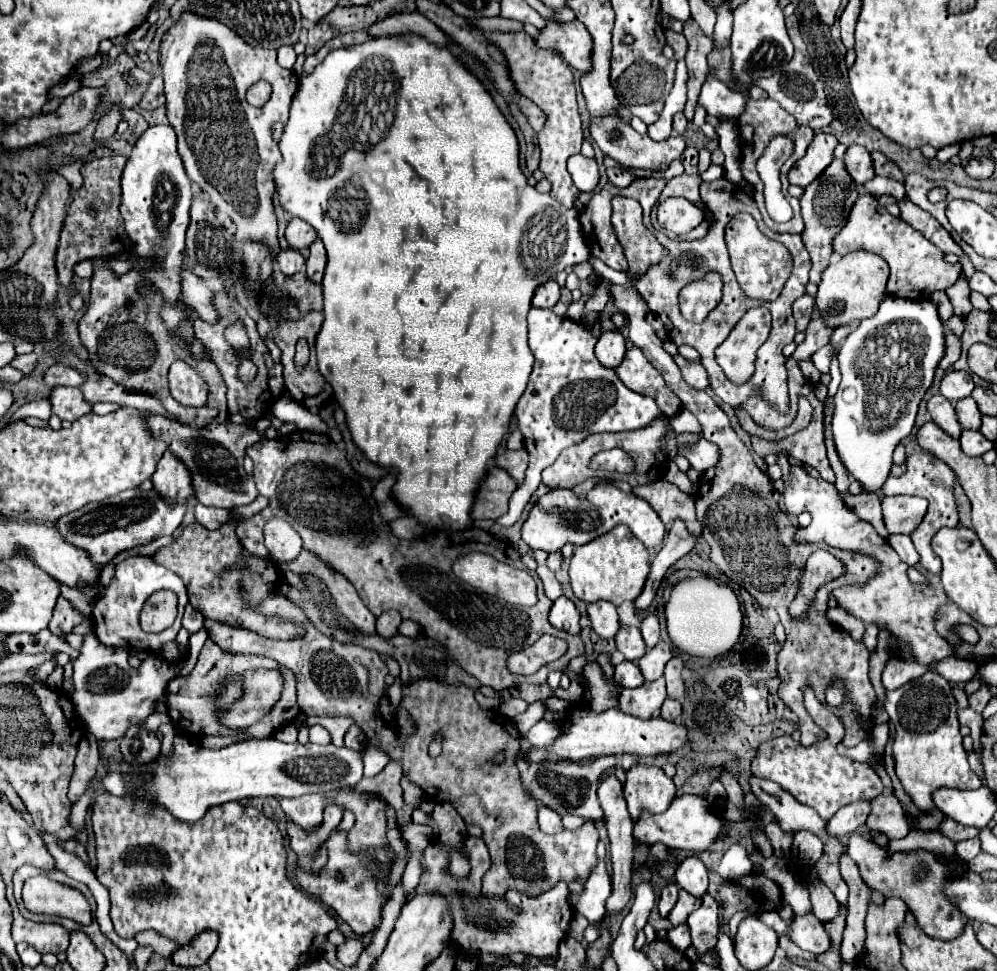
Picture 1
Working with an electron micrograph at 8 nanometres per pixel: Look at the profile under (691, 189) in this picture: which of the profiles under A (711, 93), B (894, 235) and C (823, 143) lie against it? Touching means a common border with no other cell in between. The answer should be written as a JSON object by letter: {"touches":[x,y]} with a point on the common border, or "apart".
{"A":"apart","B":"apart","C":"apart"}

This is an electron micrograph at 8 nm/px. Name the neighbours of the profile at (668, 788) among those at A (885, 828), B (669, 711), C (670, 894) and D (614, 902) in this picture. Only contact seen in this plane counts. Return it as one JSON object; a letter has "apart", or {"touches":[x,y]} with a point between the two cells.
{"A":"apart","B":"apart","C":"apart","D":{"touches":[626,803]}}

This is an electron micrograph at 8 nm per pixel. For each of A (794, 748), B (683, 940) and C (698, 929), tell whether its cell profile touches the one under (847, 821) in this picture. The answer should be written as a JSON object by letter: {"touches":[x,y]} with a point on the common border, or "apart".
{"A":{"touches":[848,804]},"B":"apart","C":"apart"}

